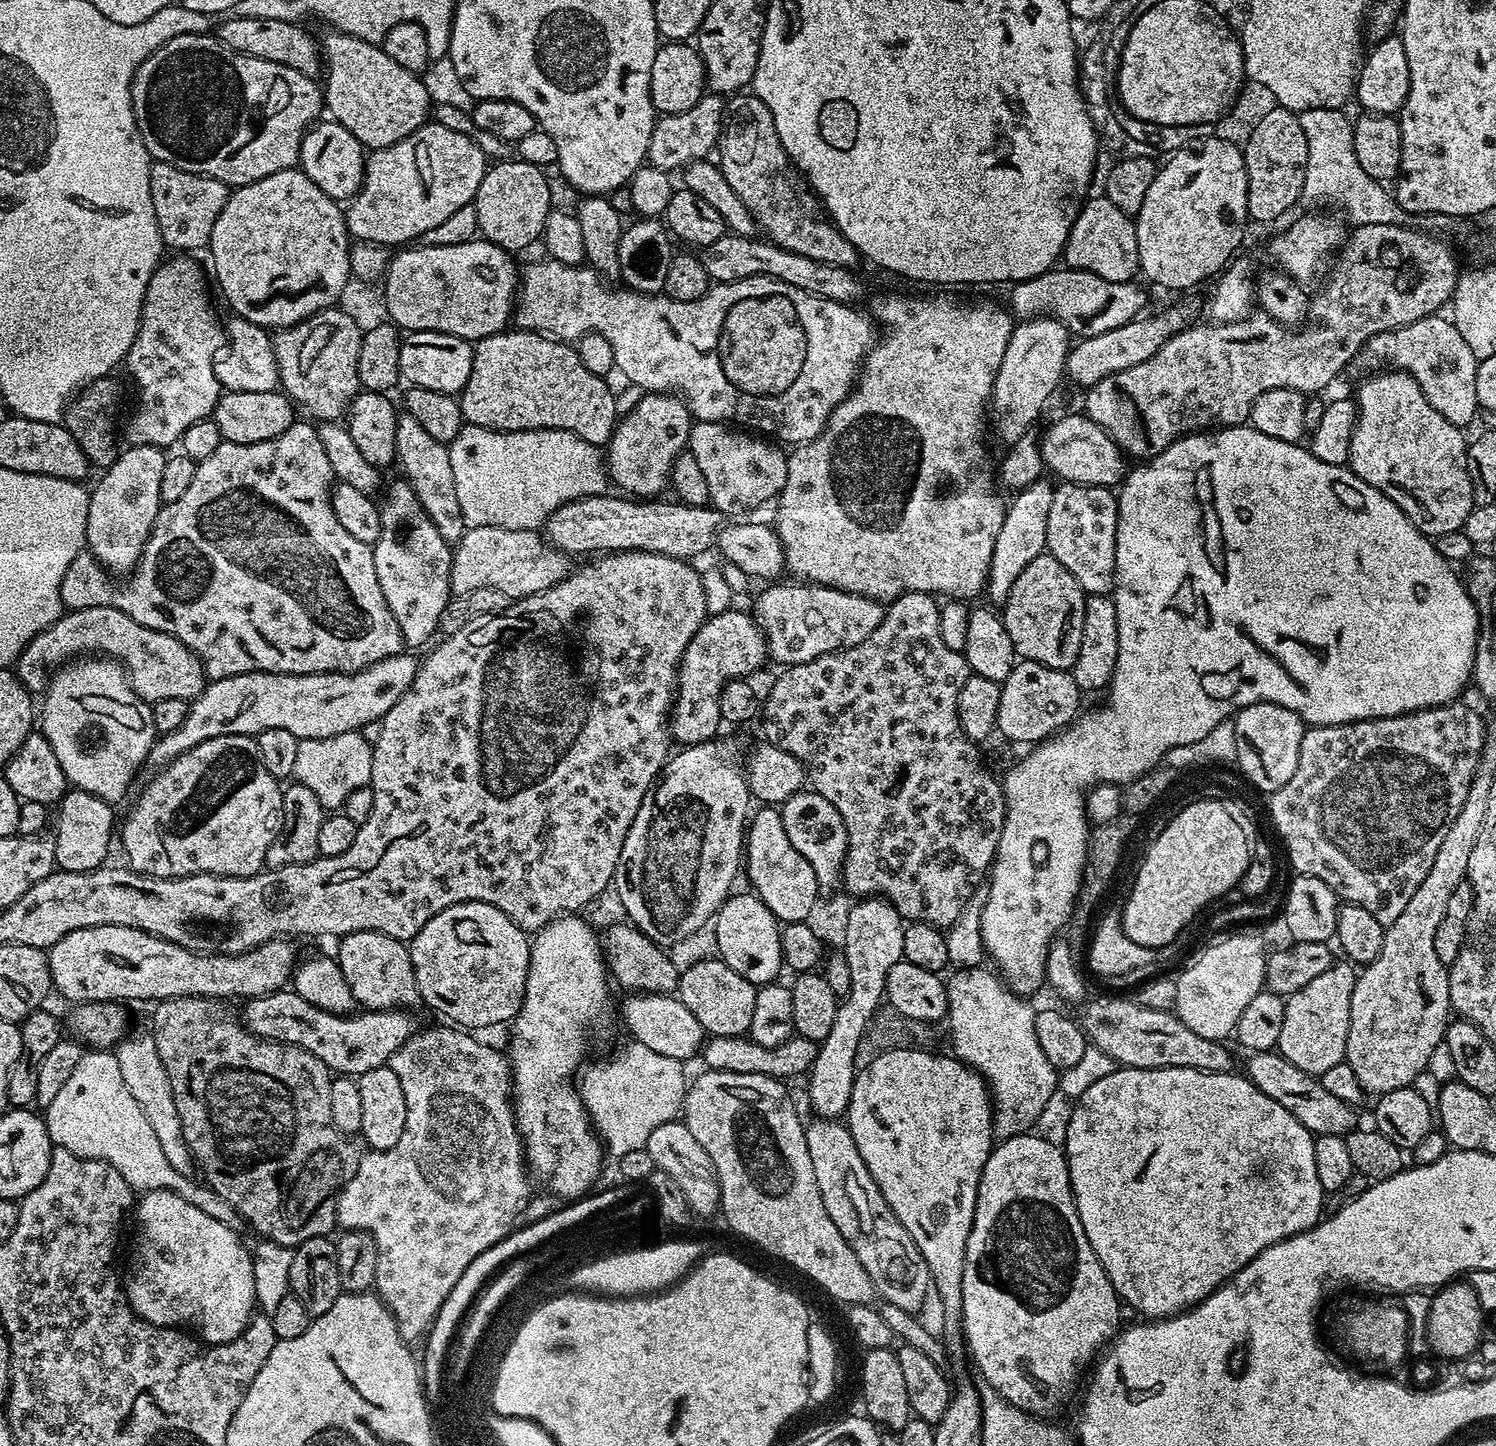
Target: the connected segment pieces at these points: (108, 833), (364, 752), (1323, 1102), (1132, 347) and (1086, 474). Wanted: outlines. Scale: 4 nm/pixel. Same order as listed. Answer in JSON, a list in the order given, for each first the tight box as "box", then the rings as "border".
[{"box":[54,788,114,872],"border":[[[72,788],[60,799],[54,812],[54,839],[56,841],[56,868],[62,872],[92,872],[105,863],[114,844],[112,808],[109,801],[80,788]]]},{"box":[292,731,372,810],"border":[[[363,731],[334,734],[330,738],[301,740],[292,771],[295,783],[306,786],[322,802],[325,810],[343,809],[354,790],[372,782],[372,744]]]},{"box":[1246,1051,1358,1137],"border":[[[1279,1051],[1270,1052],[1248,1052],[1248,1069],[1246,1075],[1251,1084],[1258,1086],[1266,1098],[1274,1098],[1278,1106],[1286,1106],[1306,1130],[1310,1130],[1313,1137],[1334,1134],[1335,1136],[1347,1136],[1349,1132],[1356,1131],[1358,1121],[1356,1121],[1357,1109],[1353,1105],[1342,1102],[1342,1098],[1337,1098],[1335,1094],[1330,1094],[1326,1086],[1322,1086],[1319,1078],[1311,1076],[1306,1070],[1298,1070],[1294,1062],[1290,1062],[1281,1056]]]},{"box":[1066,300,1197,390],"border":[[[1188,300],[1170,305],[1157,316],[1147,316],[1126,322],[1126,326],[1118,326],[1118,330],[1106,330],[1106,334],[1085,336],[1079,342],[1073,343],[1066,365],[1067,383],[1077,384],[1080,390],[1087,390],[1102,382],[1102,378],[1130,370],[1130,366],[1138,366],[1138,362],[1154,358],[1154,354],[1158,354],[1158,350],[1171,336],[1178,335],[1197,319],[1196,308]]]},{"box":[1039,414,1126,488],"border":[[[1087,414],[1064,416],[1056,420],[1044,436],[1039,437],[1040,453],[1045,469],[1057,476],[1057,481],[1066,484],[1085,484],[1099,488],[1112,488],[1119,485],[1126,475],[1126,457],[1120,447]]]}]

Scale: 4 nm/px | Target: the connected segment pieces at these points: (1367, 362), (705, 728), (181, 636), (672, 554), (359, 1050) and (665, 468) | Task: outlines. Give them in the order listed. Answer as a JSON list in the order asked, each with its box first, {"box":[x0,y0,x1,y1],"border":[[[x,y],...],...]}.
[{"box":[1351,314,1480,430],"border":[[[1440,314],[1423,316],[1418,322],[1410,322],[1406,326],[1382,334],[1374,334],[1360,347],[1360,352],[1352,359],[1351,367],[1364,372],[1360,374],[1372,374],[1377,370],[1387,368],[1410,373],[1414,382],[1418,382],[1422,394],[1426,394],[1426,402],[1430,402],[1430,406],[1434,406],[1434,410],[1438,410],[1438,414],[1442,414],[1446,422],[1450,422],[1455,428],[1464,430],[1467,429],[1467,424],[1475,418],[1480,408],[1478,394],[1474,390],[1474,374],[1478,358],[1474,350],[1466,346],[1462,334],[1458,334],[1451,319],[1444,317],[1443,320],[1442,317],[1443,315]]]},{"box":[670,612,769,745],"border":[[[720,612],[716,617],[705,619],[704,625],[690,638],[690,646],[680,659],[680,670],[676,674],[676,690],[672,701],[670,713],[670,736],[677,745],[705,744],[708,740],[716,740],[716,731],[722,728],[720,714],[720,695],[729,680],[743,680],[751,677],[751,672],[756,672],[763,666],[764,660],[769,659],[768,642],[757,624],[755,615],[744,612]]]},{"box":[60,422,406,681],"border":[[[294,422],[278,438],[270,438],[266,442],[253,444],[229,444],[222,442],[210,458],[199,461],[190,487],[182,493],[178,502],[170,502],[161,507],[156,521],[152,523],[152,533],[144,547],[134,571],[127,577],[128,584],[119,584],[100,567],[91,552],[85,550],[70,562],[66,570],[66,578],[62,578],[60,597],[65,609],[75,610],[90,606],[112,606],[125,612],[134,622],[146,626],[150,630],[158,630],[178,638],[178,642],[186,645],[196,653],[204,667],[204,675],[209,681],[221,680],[227,676],[237,676],[247,672],[277,672],[278,674],[314,674],[315,672],[361,672],[376,662],[382,662],[391,656],[399,656],[406,645],[398,622],[394,622],[394,614],[390,614],[390,606],[386,606],[386,598],[382,594],[382,586],[378,586],[378,570],[374,570],[374,554],[369,545],[358,542],[334,518],[332,509],[332,489],[334,477],[330,458],[326,458],[326,450],[322,450],[319,431],[308,424]]]},{"box":[542,494,722,561],"border":[[[620,494],[608,495],[584,496],[580,500],[571,500],[558,506],[558,510],[550,514],[542,529],[548,543],[553,548],[569,554],[653,552],[675,560],[691,561],[692,556],[702,555],[711,544],[713,547],[722,531],[721,513],[711,506],[699,508],[683,502],[659,504],[660,500],[656,498],[641,502],[639,499],[625,498]]]},{"box":[242,990,418,1078],"border":[[[294,990],[254,996],[245,1004],[248,1005],[244,1008],[242,1023],[250,1034],[263,1040],[298,1046],[314,1054],[314,1058],[318,1058],[333,1073],[353,1078],[366,1074],[366,1070],[385,1067],[398,1046],[402,1046],[418,1031],[413,1013],[408,1010],[360,1010],[355,1014],[339,1016],[306,1002],[306,998]]]},{"box":[606,392,694,498],"border":[[[650,392],[641,397],[617,423],[606,445],[606,464],[611,481],[613,478],[623,493],[652,498],[669,485],[673,462],[688,448],[694,417],[675,394]]]}]

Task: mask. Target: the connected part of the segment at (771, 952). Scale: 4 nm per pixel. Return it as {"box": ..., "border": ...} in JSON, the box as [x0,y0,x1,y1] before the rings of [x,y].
{"box":[714,891,785,986],"border":[[[751,891],[738,892],[729,895],[714,917],[719,959],[724,960],[730,970],[738,970],[738,974],[751,984],[763,986],[773,983],[779,977],[776,975],[780,968],[785,967],[780,941],[781,921]]]}

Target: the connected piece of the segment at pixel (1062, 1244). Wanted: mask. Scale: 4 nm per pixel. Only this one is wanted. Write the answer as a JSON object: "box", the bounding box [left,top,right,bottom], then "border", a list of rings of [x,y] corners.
{"box":[962,1134,1122,1418],"border":[[[1025,1134],[999,1141],[993,1147],[991,1154],[988,1155],[986,1166],[982,1170],[982,1178],[978,1182],[974,1222],[970,1230],[970,1238],[966,1242],[966,1258],[962,1274],[962,1310],[964,1311],[962,1327],[966,1341],[966,1352],[970,1360],[972,1356],[977,1370],[984,1375],[983,1383],[987,1387],[993,1388],[1001,1400],[1007,1400],[1009,1404],[1020,1408],[1023,1412],[1037,1418],[1047,1417],[1047,1412],[1052,1412],[1055,1408],[1063,1406],[1064,1399],[1071,1394],[1072,1387],[1080,1380],[1080,1375],[1084,1371],[1087,1373],[1093,1367],[1097,1357],[1101,1355],[1102,1346],[1107,1346],[1116,1339],[1122,1328],[1120,1308],[1122,1309],[1122,1301],[1117,1296],[1102,1262],[1098,1262],[1098,1254],[1094,1254],[1094,1250],[1090,1246],[1090,1238],[1086,1238],[1086,1230],[1082,1230],[1082,1222],[1078,1218],[1078,1210],[1076,1209],[1076,1200],[1072,1197],[1068,1159],[1064,1156],[1063,1147],[1051,1145],[1050,1142],[1044,1141],[1035,1134]]]}

